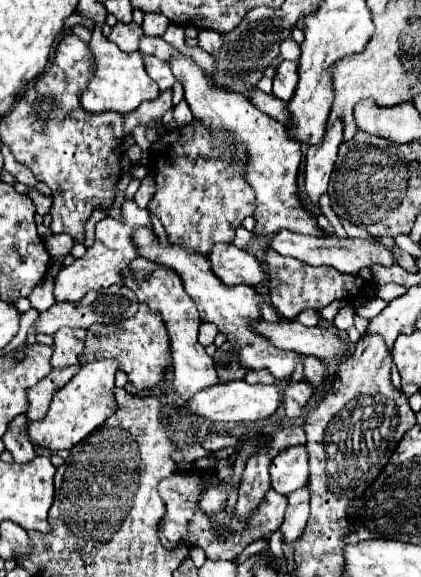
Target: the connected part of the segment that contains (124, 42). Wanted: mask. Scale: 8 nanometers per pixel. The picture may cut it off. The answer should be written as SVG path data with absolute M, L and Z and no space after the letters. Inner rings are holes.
M118 22L112 28L108 40L114 42L116 46L122 46L124 52L136 52L138 50L138 38L140 38L140 34L142 34L142 28L138 24L134 24L134 22L130 22L130 24Z

